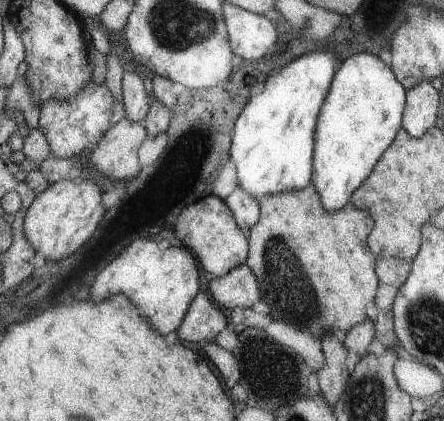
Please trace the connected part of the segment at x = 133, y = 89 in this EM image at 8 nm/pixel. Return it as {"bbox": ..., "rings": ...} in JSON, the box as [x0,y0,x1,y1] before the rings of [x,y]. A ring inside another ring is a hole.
{"bbox":[121,71,149,122],"rings":[[[123,71],[121,79],[124,117],[131,122],[142,122],[149,105],[147,94],[137,71]]]}

